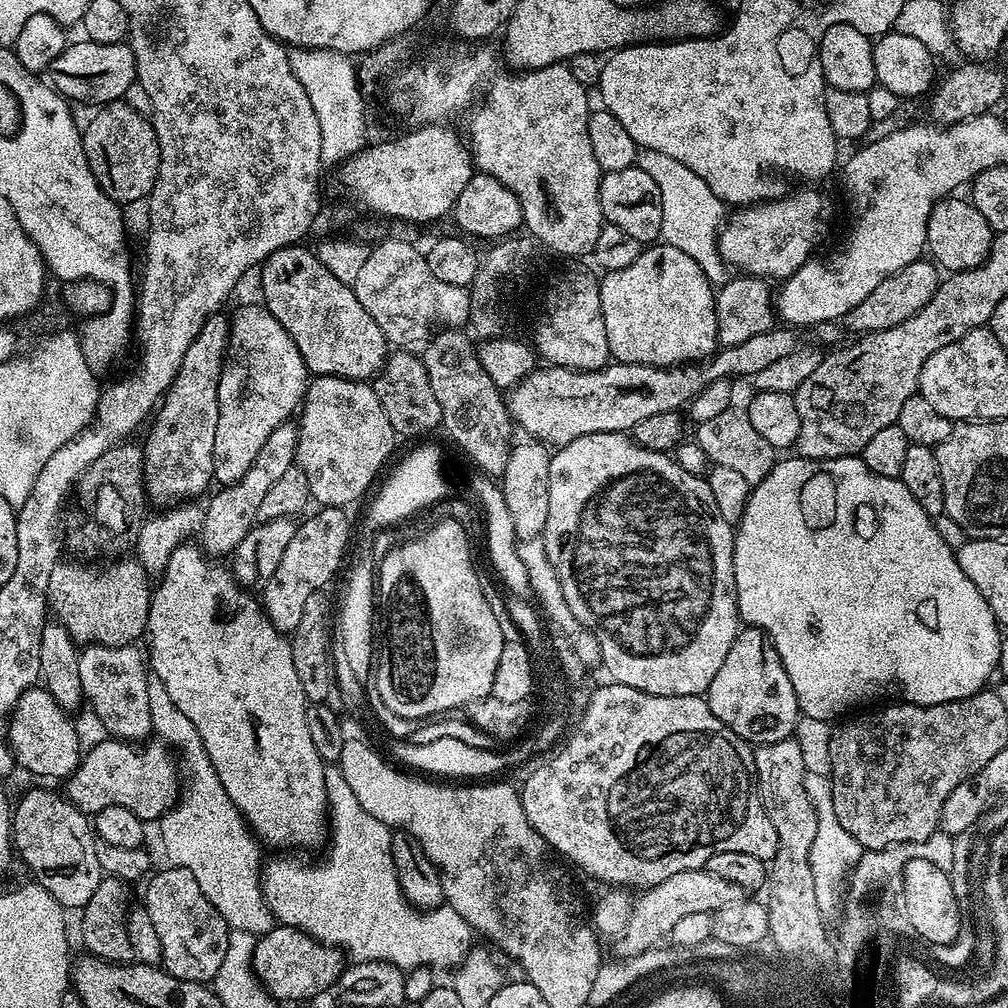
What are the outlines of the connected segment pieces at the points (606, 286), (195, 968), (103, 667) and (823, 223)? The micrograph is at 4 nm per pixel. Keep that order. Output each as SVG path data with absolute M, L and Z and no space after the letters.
M653 243L630 266L604 272L600 280L600 305L606 322L606 342L615 363L675 368L707 360L717 351L714 286L702 274L702 266L690 254L682 254L678 246Z
M164 866L155 874L144 892L142 906L150 914L150 922L154 922L158 942L162 942L164 971L179 980L199 984L212 981L218 974L218 966L222 966L222 958L226 958L228 923L210 906L210 898L202 894L190 870Z
M89 644L79 649L78 671L82 677L82 690L84 699L96 711L100 724L105 728L109 737L129 742L144 742L153 735L150 722L150 697L146 694L146 686L150 675L146 667L146 656L139 652L136 644L126 646L102 646L101 644Z
M810 186L792 193L788 198L780 196L757 205L749 205L740 209L721 227L717 240L717 251L729 267L751 276L759 276L768 280L785 280L790 274L811 259L818 244L828 236L832 226L834 208L831 202L818 190Z

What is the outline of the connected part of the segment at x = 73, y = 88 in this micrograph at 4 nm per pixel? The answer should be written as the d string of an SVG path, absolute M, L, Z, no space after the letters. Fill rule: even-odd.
M87 38L69 43L50 69L50 83L65 100L93 100L93 105L103 106L123 101L126 90L138 80L136 54L131 43L99 44Z

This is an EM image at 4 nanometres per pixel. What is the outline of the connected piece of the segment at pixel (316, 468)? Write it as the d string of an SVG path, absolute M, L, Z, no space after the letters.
M337 376L313 377L301 414L295 463L306 474L312 500L321 507L349 507L371 486L398 440L375 387Z

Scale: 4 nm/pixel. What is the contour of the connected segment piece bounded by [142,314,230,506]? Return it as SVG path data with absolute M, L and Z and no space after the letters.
M217 314L209 318L198 332L198 338L190 342L190 350L182 357L182 366L174 382L164 393L151 421L152 429L142 440L144 450L144 490L149 501L158 506L175 506L181 502L200 498L214 480L214 434L218 430L218 384L222 378L224 358L228 354L230 320L227 315Z

